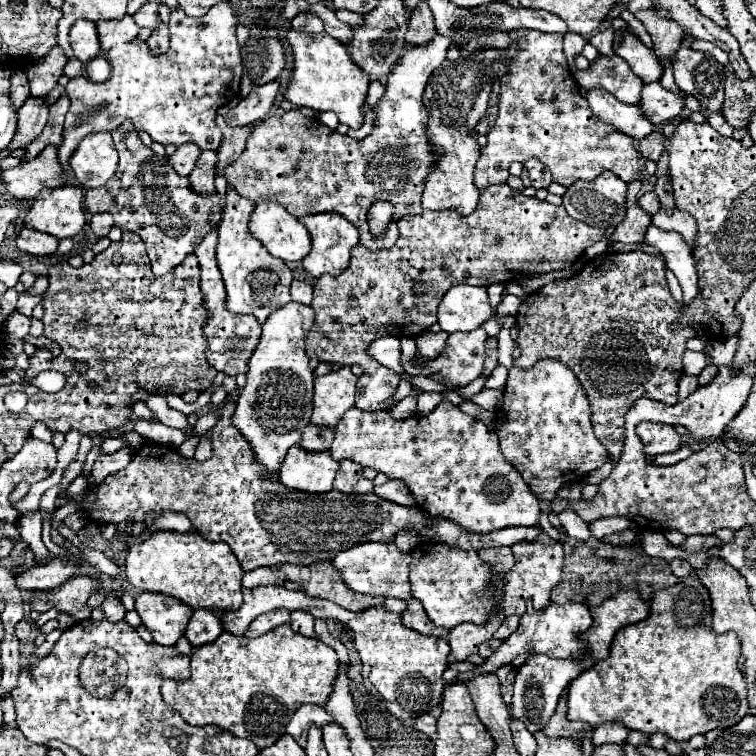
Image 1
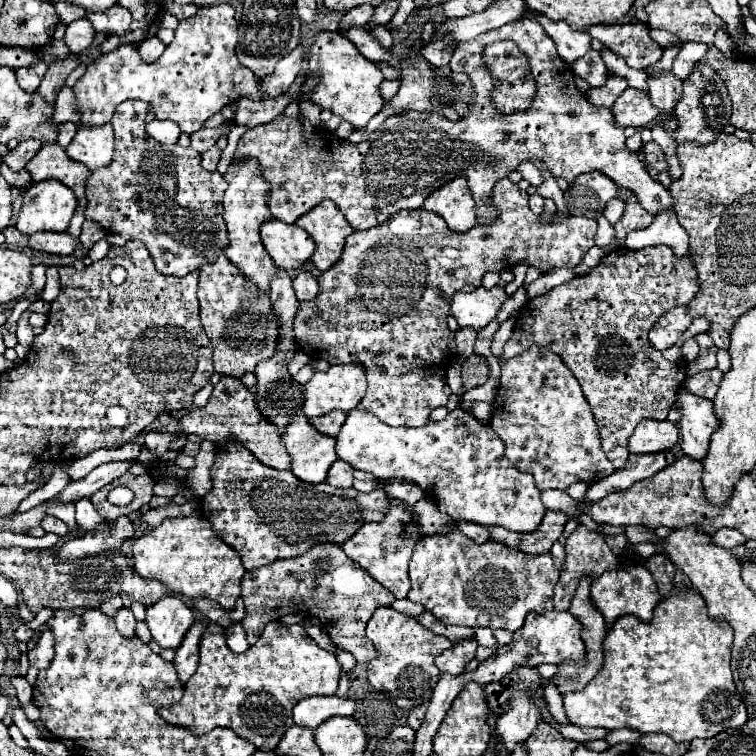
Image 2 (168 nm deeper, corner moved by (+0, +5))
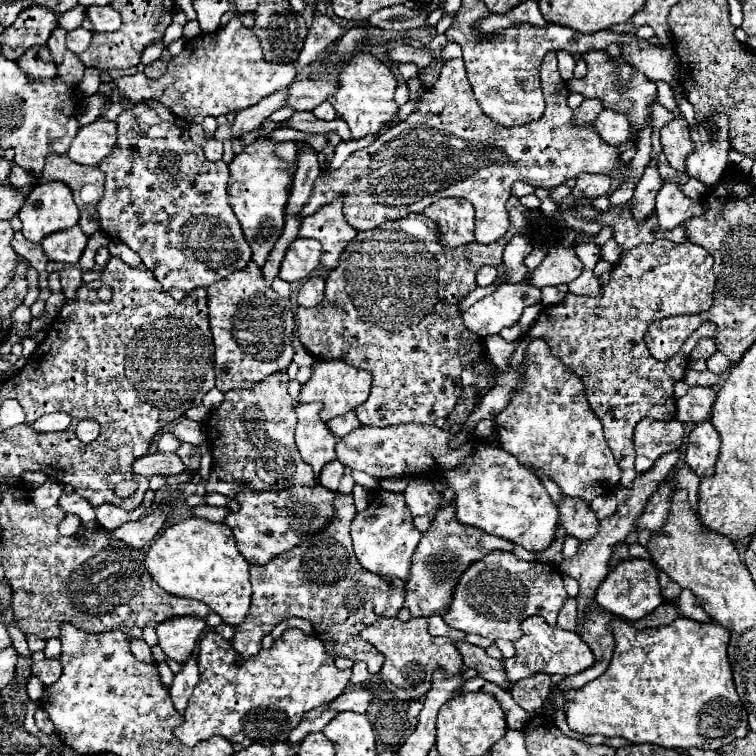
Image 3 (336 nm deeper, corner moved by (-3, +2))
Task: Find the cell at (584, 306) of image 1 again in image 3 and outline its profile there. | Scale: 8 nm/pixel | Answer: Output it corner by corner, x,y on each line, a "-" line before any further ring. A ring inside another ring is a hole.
655,240
651,244
639,244
631,250
627,250
621,256
621,262
613,266
611,272
611,280
609,284
603,288
603,296
599,298
587,298
587,296
575,296
575,294
567,294
567,298
557,304
557,306
549,306
543,308
543,312
539,314
539,318
535,320
535,324
529,328
527,336
521,340
521,344
517,346
517,350
513,352
511,358
511,370
503,372
499,370
499,384
495,388
491,388
485,396
481,396
471,412
471,416
467,418
467,422
463,424
463,428
453,434
453,438
449,440
449,448
457,450
461,448
467,438
471,436
471,432
475,430
479,420
485,418
495,418
511,400
511,394
517,392
517,384
519,384
519,376
515,376
513,372
521,372
521,366
525,362
525,350
527,344
533,338
541,338
549,344
549,350
553,356
557,356
581,382
583,382
583,390
587,396
587,402
591,406
591,410
595,412
595,416
601,420
603,430
605,430
605,440
609,444
609,448
615,454
615,460
621,468
621,486
623,488
631,488
633,480
637,476
635,468
633,468
633,428
635,424
645,418
645,416
653,416
655,420
673,420
675,418
675,396
673,396
673,384
677,380
681,380
685,376
685,368
688,366
690,353
699,339
687,339
681,347
678,354
673,356
673,360
665,362
661,368
661,362
655,360
645,342
643,342
643,332
647,330
647,326
653,320
663,320
669,316
677,316
677,314
699,314
699,312
707,312
713,304
713,288
715,288
715,276
713,276
713,256
701,248
695,246
691,242
687,244
675,244
671,240

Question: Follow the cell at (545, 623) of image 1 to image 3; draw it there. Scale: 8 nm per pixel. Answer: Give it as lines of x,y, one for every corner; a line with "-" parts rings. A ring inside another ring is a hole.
531,616
523,620
521,624
523,636
515,642
515,656
505,662
505,672
511,682
519,682
533,674
561,674
561,676
573,676
593,666
593,652
583,644
577,632
567,632
561,628
551,628
547,622
539,616

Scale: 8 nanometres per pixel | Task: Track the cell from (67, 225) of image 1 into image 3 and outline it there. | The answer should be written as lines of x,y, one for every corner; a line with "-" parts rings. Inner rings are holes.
39,182
29,192
19,218
23,222
23,236
31,242
41,242
53,232
75,226
79,222
79,208
67,184

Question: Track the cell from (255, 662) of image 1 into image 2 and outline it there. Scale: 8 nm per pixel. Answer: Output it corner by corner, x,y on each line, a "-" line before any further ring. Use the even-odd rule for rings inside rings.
270,621
260,635
260,639
248,647
248,651
236,655
228,649
226,645
226,631
210,623
200,639
200,661
196,673
188,679
184,687
184,697
170,705
170,707
160,707
158,713
164,721
172,725
182,725
192,729
196,735
208,733
214,727
230,727
236,731
240,737
252,741
256,749
264,751
274,751
278,741
284,737
286,729
292,727
292,707
310,695
334,695
338,687
342,667
338,665
336,657
322,649
302,625
286,625
282,621

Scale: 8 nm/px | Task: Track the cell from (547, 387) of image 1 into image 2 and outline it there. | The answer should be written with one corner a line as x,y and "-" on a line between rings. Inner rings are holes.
514,320
503,322
491,345
492,354
500,360
502,375
494,399
498,411
490,425
504,439
506,457
518,471
530,473
540,491
566,489
578,481
598,481
600,477
606,477
614,467
602,451
598,425
582,387
564,361
552,351
536,347
520,357
501,361
503,346
515,327

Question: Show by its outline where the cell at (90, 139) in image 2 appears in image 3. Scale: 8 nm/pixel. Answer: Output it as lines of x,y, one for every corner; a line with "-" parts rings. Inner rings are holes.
99,116
95,122
79,128
67,156
73,162
95,166
99,164
99,160
103,160
103,156
107,156
107,152
111,152
115,140
117,140
117,124
113,120

